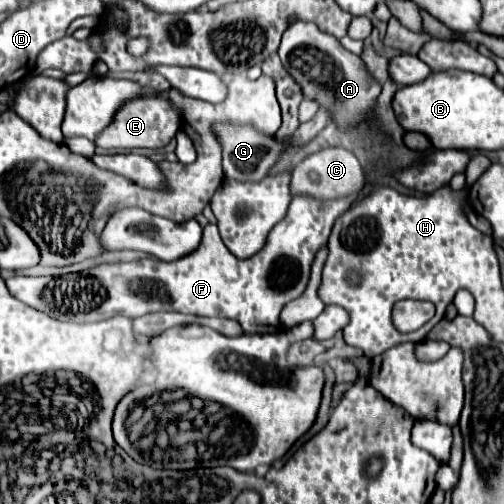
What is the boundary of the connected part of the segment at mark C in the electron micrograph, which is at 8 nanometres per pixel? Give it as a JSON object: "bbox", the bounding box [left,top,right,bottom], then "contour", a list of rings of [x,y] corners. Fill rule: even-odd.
{"bbox":[293,147,363,199],"contour":[[[327,147],[321,149],[309,157],[305,157],[295,169],[293,169],[293,195],[299,193],[309,193],[317,199],[331,199],[331,197],[341,197],[341,195],[349,195],[355,189],[359,189],[359,185],[363,185],[363,173],[361,173],[361,163],[357,161],[357,157],[341,147]]]}

